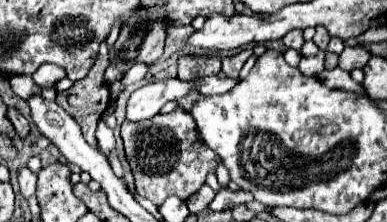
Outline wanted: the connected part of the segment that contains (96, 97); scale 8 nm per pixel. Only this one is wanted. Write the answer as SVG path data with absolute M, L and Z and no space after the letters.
M102 45L100 53L96 57L96 63L92 65L92 69L88 71L88 75L82 81L76 81L70 89L60 91L56 97L56 103L70 113L72 117L76 117L76 123L82 129L84 139L92 145L98 147L96 141L96 125L102 117L102 113L106 111L108 103L110 103L110 91L104 85L104 67L108 65L108 47Z

